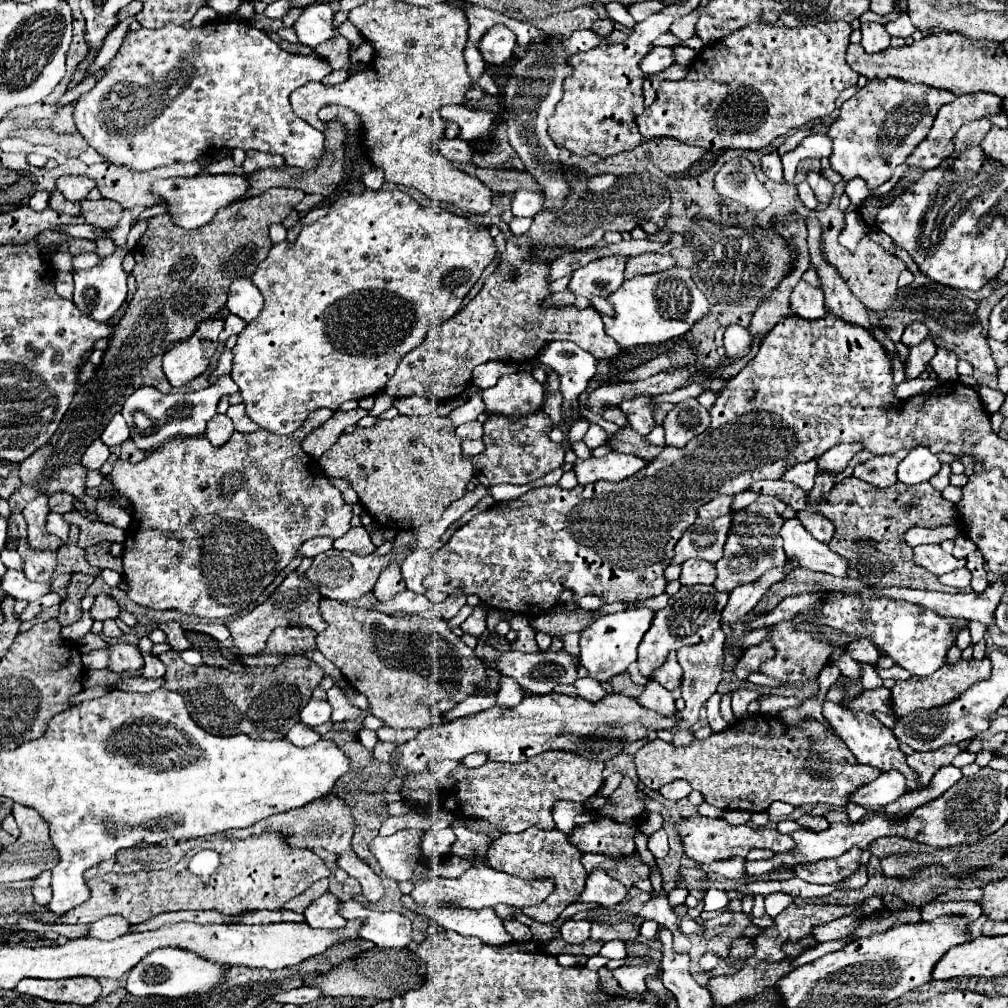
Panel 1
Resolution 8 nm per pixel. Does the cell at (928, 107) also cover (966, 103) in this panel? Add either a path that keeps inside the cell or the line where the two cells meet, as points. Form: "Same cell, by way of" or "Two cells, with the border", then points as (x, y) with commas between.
Two cells, with the border (907, 158), (915, 151), (915, 148), (919, 147), (919, 144), (925, 140), (927, 134), (931, 131), (937, 112), (945, 104), (950, 104), (956, 96)

